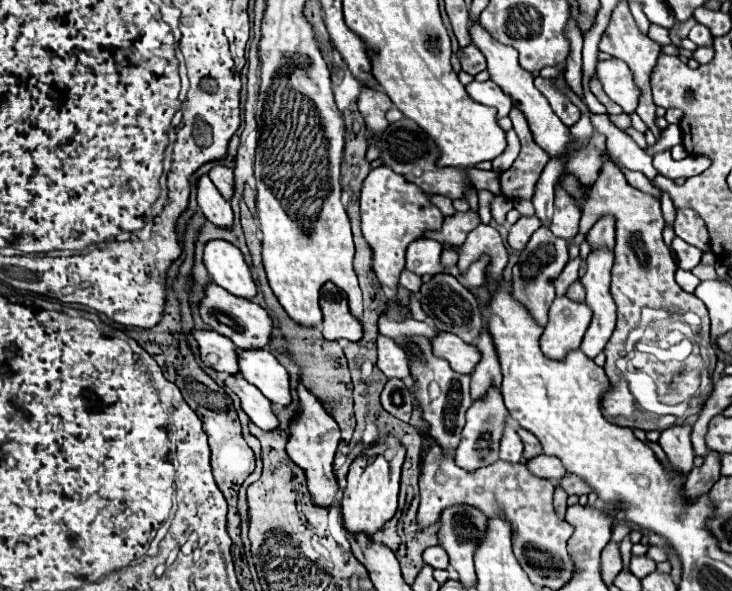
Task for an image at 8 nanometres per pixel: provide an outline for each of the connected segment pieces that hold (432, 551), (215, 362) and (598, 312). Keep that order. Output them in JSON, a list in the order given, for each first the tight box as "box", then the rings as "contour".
[{"box":[424,545,448,569],"contour":[[[440,545],[428,547],[428,549],[424,551],[424,561],[426,561],[428,565],[432,565],[434,569],[446,569],[446,567],[448,567],[448,555],[446,555],[446,551],[444,551]]]},{"box":[194,329,238,373],"contour":[[[194,329],[194,339],[200,347],[200,359],[204,365],[224,371],[224,373],[238,373],[236,363],[236,345],[230,339],[224,339],[224,335],[216,335],[212,329]]]},{"box":[580,249,616,359],"contour":[[[598,249],[596,253],[592,253],[592,261],[588,261],[588,269],[580,279],[586,289],[586,305],[594,313],[580,349],[592,359],[604,349],[616,325],[616,303],[610,295],[612,261],[612,251]]]}]

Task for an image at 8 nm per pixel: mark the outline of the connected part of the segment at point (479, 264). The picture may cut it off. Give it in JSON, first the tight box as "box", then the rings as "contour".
{"box":[446,257,488,289],"contour":[[[482,257],[482,259],[478,259],[476,263],[472,263],[472,267],[468,269],[466,275],[460,275],[458,269],[456,269],[456,271],[454,271],[454,269],[446,269],[446,273],[452,273],[452,275],[456,273],[458,281],[460,281],[466,289],[474,289],[474,287],[480,287],[480,285],[486,283],[486,265],[488,265],[488,259]]]}

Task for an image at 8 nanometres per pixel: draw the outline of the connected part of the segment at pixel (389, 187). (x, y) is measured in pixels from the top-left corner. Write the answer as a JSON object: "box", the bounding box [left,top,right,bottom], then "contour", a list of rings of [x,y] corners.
{"box":[360,165,444,321],"contour":[[[380,165],[368,173],[360,191],[360,215],[362,215],[362,235],[372,249],[372,269],[386,291],[392,291],[392,299],[386,303],[386,315],[404,321],[410,317],[410,309],[396,299],[400,271],[404,269],[404,253],[408,243],[422,237],[426,229],[440,229],[444,215],[434,207],[426,193],[422,193],[404,175],[396,175],[386,165]]]}

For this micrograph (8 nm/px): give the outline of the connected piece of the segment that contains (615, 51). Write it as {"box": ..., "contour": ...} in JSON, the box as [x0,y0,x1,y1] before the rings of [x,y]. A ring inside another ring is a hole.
{"box":[600,3,660,93],"contour":[[[620,3],[620,7],[616,7],[616,11],[612,13],[612,23],[608,25],[608,29],[602,35],[600,51],[608,53],[608,55],[612,55],[616,59],[622,59],[632,71],[636,87],[642,93],[650,93],[650,73],[652,73],[652,69],[656,65],[656,59],[660,55],[660,45],[654,43],[648,35],[640,33],[640,29],[636,27],[636,21],[634,21],[634,17],[632,17],[626,3]]]}

